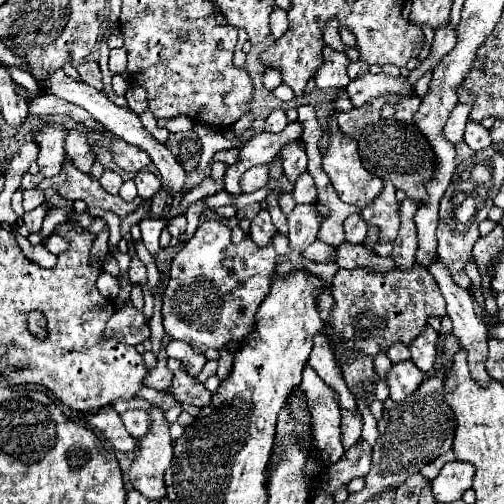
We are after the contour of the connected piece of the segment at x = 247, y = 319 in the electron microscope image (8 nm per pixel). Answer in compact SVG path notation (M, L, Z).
M210 216L202 220L202 224L196 228L194 236L178 250L178 254L172 260L170 268L170 282L164 290L162 296L162 324L164 330L170 338L184 340L190 344L196 352L204 354L208 348L224 350L230 342L236 342L238 348L242 342L254 334L254 322L256 322L256 312L270 292L270 280L274 272L274 260L276 260L276 250L274 244L266 244L266 248L258 248L250 238L244 238L238 244L232 244L230 238L230 226L224 218L220 216Z

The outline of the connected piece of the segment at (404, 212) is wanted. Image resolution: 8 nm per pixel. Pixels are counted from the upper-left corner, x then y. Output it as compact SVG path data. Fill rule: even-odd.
M404 200L400 204L400 232L394 240L394 250L392 258L398 264L400 270L408 270L416 266L416 248L418 248L418 238L416 238L416 224L414 224L414 214L418 206L412 200Z

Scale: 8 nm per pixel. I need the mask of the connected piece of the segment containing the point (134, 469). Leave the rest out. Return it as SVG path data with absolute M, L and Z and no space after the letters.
M150 410L150 432L142 438L138 456L134 458L128 478L136 490L140 490L148 500L162 500L166 496L164 472L172 462L172 438L168 432L168 422L164 420L164 410Z

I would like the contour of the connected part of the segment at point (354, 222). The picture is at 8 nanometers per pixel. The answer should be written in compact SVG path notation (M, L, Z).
M360 214L348 216L344 220L344 230L346 230L346 240L352 242L352 244L358 244L358 242L366 240L366 222L362 220Z

